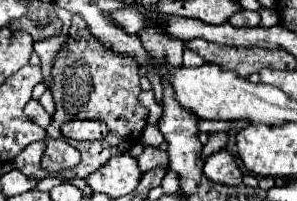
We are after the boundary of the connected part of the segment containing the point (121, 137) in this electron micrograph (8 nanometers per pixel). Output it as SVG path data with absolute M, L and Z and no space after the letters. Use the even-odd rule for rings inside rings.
M73 16L71 20L67 42L55 54L49 90L57 106L57 112L47 128L49 138L65 140L67 144L71 144L73 148L81 152L81 162L75 168L71 168L71 178L85 178L93 174L103 164L107 164L111 156L125 154L139 142L141 130L147 124L149 110L139 104L141 84L139 84L137 66L133 66L129 58L117 58L117 54L109 54L105 46L97 46L97 42L89 38L89 32L85 30L85 22L81 22L81 18L77 16ZM77 118L99 120L107 124L109 128L107 138L95 140L95 142L77 142L77 140L63 138L61 126Z

